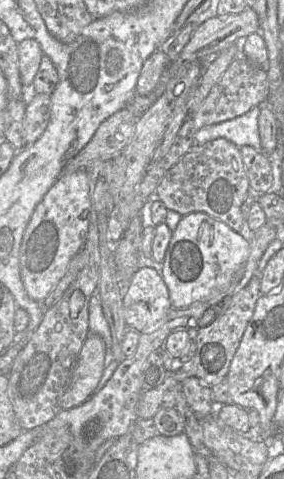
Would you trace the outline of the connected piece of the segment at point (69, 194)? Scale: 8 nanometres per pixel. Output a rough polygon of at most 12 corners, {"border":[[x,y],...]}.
{"border":[[86,169],[62,175],[36,206],[20,247],[38,303],[83,248]]}

